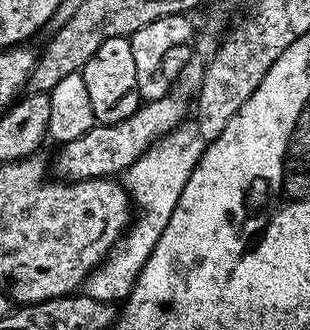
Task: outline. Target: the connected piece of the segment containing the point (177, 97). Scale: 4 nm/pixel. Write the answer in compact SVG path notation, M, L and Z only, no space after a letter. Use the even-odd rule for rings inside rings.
M189 62L181 70L181 83L177 86L177 91L166 92L162 98L154 98L146 101L138 106L137 111L131 116L127 116L127 120L119 120L115 124L107 124L106 126L94 124L87 132L83 132L83 136L79 136L79 140L71 140L64 143L60 147L61 150L57 154L57 166L55 162L55 170L57 170L62 179L78 182L79 180L87 180L88 178L113 178L125 171L128 166L135 164L135 160L139 160L139 156L143 156L143 152L148 150L159 141L163 136L167 136L172 130L177 129L186 121L185 113L190 113L191 96L196 95L201 89L201 78L205 75L205 67L201 62Z

